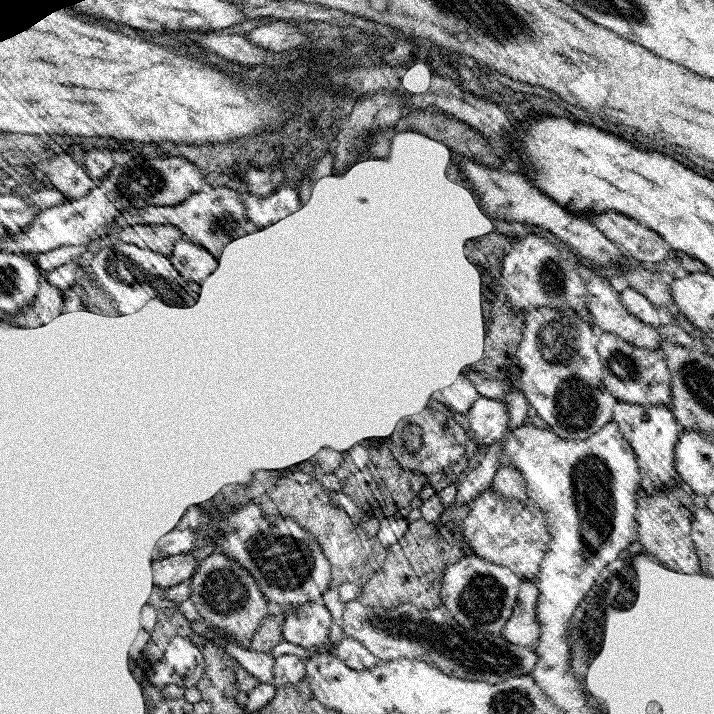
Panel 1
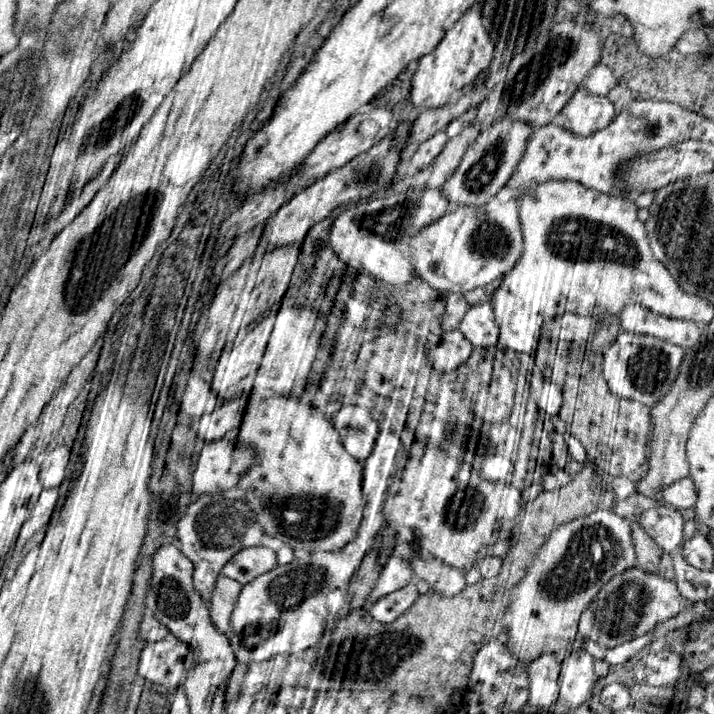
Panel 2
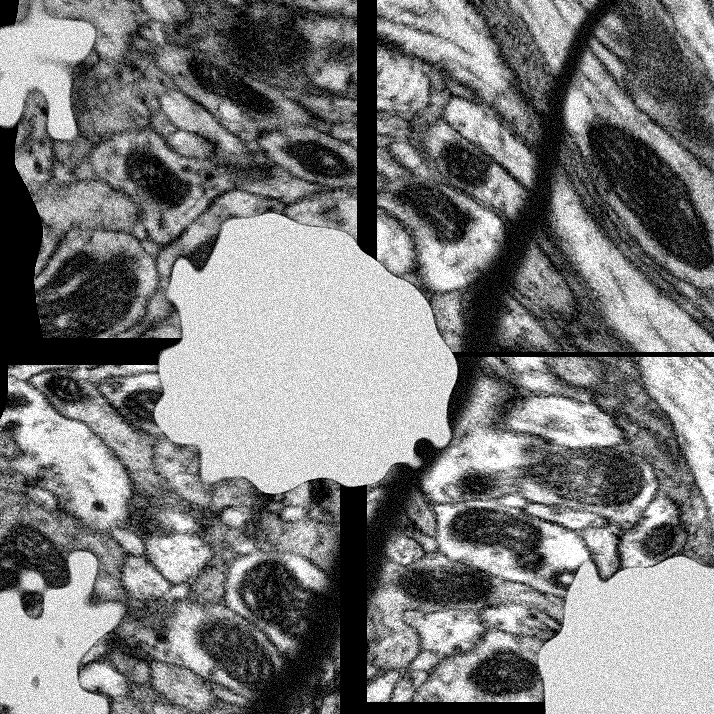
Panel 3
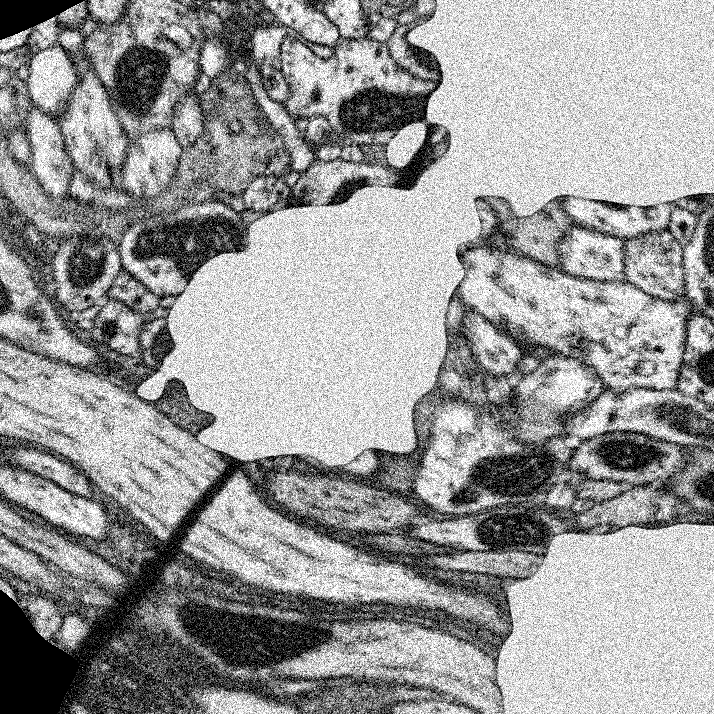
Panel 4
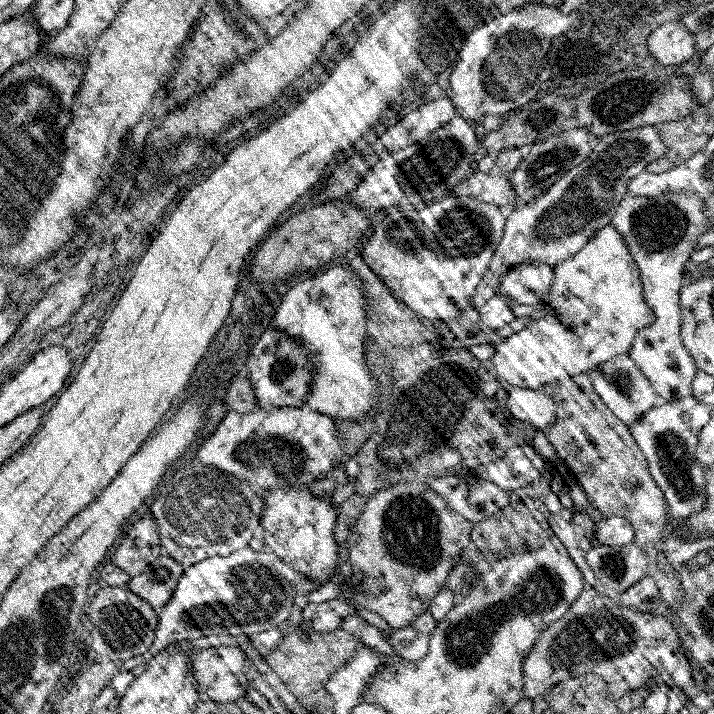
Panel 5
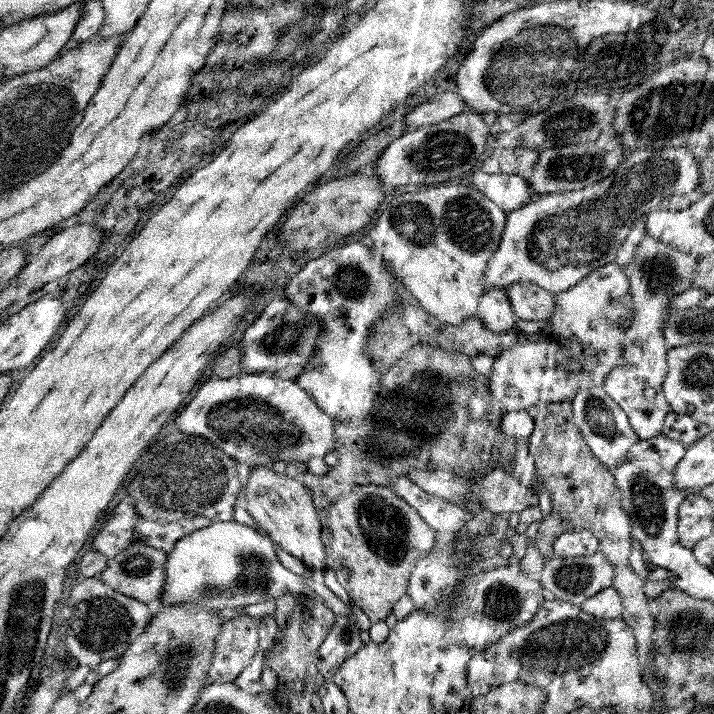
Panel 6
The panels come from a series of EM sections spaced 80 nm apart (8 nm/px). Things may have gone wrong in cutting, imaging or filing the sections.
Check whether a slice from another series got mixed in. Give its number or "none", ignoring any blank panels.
none

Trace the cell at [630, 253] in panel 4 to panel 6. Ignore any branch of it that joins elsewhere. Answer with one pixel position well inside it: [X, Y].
[636, 387]

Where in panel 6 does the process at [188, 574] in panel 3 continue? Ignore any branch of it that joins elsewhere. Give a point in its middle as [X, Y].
[575, 580]

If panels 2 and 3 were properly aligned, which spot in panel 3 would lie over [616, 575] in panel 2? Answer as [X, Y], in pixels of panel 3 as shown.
[246, 625]

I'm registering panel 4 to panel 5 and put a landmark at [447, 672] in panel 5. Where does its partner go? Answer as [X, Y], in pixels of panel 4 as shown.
[335, 101]

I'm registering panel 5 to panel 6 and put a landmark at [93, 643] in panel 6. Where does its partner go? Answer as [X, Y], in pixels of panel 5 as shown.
[115, 646]

